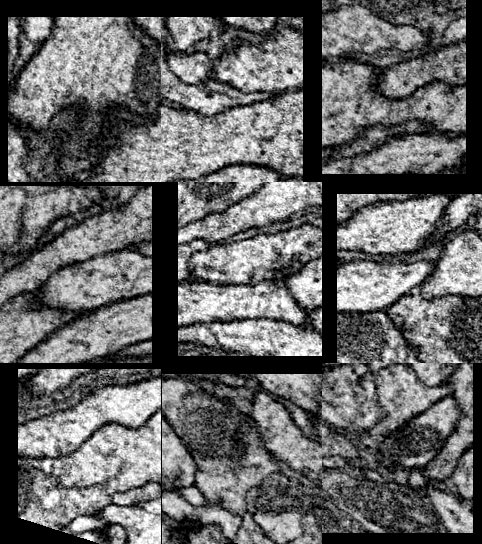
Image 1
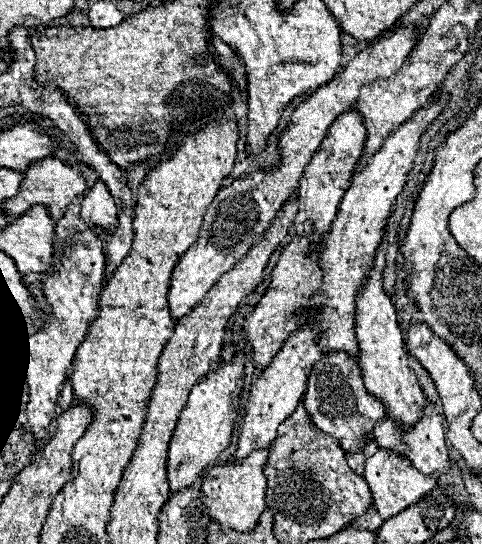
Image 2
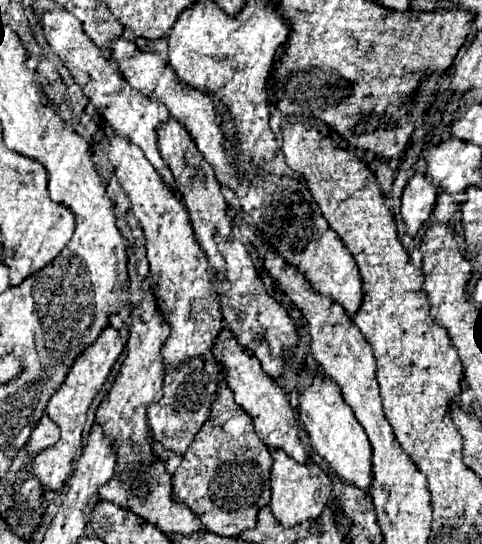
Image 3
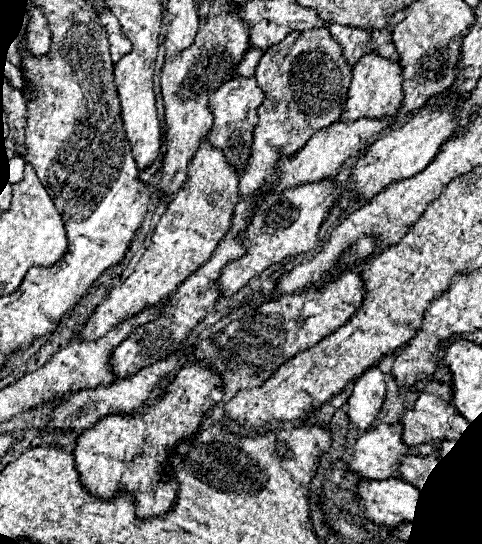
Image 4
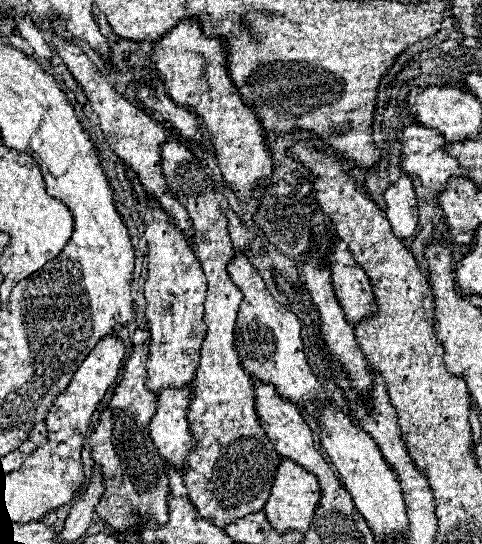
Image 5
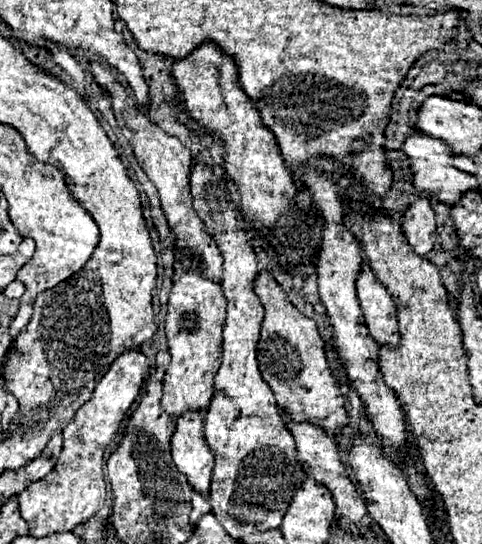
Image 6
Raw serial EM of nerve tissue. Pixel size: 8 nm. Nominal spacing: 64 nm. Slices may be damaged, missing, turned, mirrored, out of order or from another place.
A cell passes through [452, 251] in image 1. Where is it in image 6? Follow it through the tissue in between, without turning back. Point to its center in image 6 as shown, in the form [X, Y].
[305, 528]

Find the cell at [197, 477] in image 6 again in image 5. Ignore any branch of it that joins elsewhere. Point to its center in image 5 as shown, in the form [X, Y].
[174, 440]

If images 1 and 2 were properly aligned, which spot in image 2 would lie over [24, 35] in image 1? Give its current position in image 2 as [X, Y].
[108, 5]

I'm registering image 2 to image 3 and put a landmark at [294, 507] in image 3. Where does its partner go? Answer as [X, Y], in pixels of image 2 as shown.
[241, 515]

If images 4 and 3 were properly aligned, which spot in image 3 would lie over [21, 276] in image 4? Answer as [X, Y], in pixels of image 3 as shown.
[46, 182]

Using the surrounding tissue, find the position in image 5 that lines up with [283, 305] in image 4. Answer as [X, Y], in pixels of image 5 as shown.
[293, 257]

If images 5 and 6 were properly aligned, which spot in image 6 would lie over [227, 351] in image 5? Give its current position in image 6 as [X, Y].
[248, 364]

